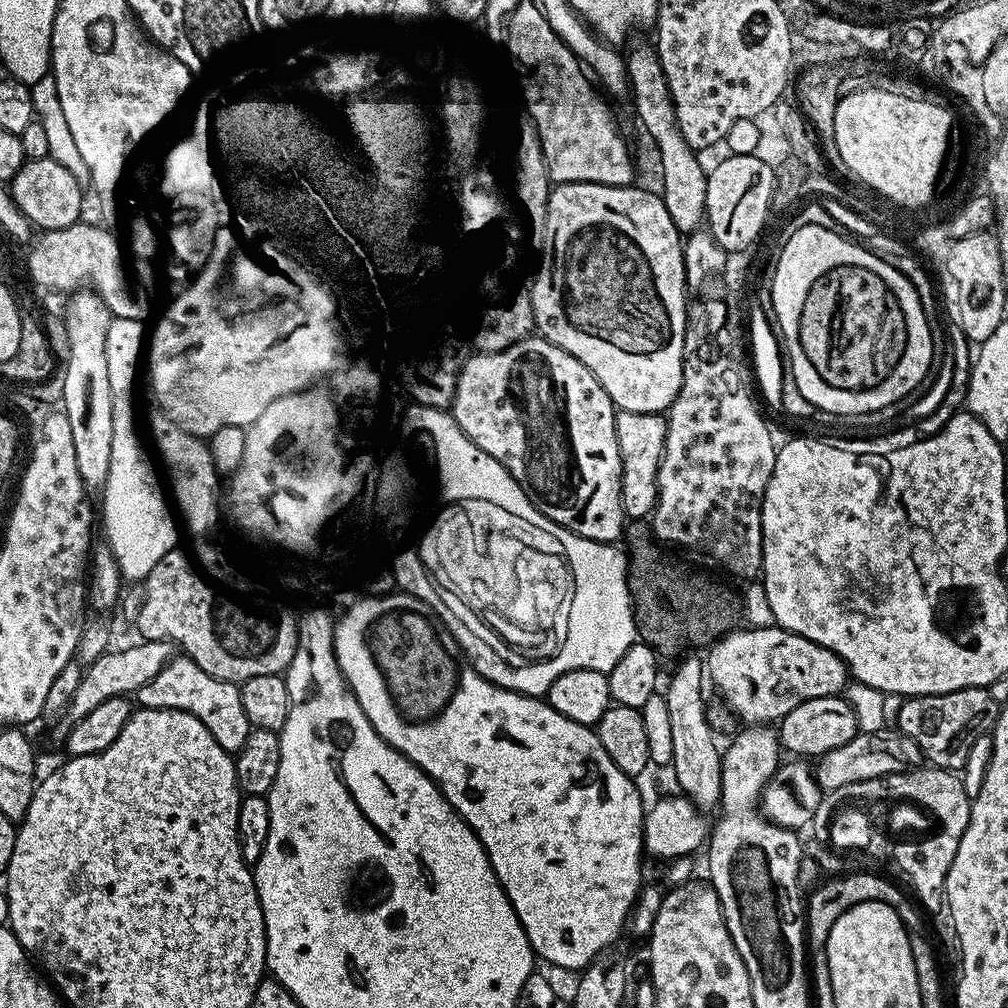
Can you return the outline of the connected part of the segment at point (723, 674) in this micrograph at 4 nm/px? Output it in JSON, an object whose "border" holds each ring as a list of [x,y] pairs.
{"border":[[[773,626],[770,628],[748,628],[733,630],[721,640],[711,645],[706,656],[706,676],[718,691],[724,695],[724,700],[741,716],[748,726],[768,726],[778,722],[794,706],[802,706],[802,702],[810,702],[810,698],[823,696],[839,696],[847,689],[850,683],[850,673],[844,662],[828,648],[818,646],[806,638],[785,628]]]}

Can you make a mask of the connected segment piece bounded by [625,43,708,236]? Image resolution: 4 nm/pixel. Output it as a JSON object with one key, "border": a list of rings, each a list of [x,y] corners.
{"border":[[[651,43],[638,45],[632,53],[627,53],[625,68],[628,71],[630,92],[634,94],[636,114],[653,142],[658,146],[664,184],[664,188],[662,187],[664,205],[681,235],[687,236],[699,229],[706,218],[707,169],[703,168],[698,160],[699,155],[695,149],[690,147],[682,137],[677,124],[676,105],[669,92],[669,84],[661,68],[655,47]]]}

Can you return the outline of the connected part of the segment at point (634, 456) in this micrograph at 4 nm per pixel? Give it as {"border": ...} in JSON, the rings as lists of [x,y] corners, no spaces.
{"border":[[[622,412],[616,414],[616,433],[622,454],[622,504],[628,520],[651,517],[656,507],[656,479],[668,438],[668,422],[658,412]]]}

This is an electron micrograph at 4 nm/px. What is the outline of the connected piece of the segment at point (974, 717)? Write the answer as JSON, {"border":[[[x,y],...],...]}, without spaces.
{"border":[[[963,688],[937,696],[913,696],[905,699],[900,705],[894,724],[900,735],[910,738],[913,745],[925,756],[927,763],[933,768],[945,768],[947,772],[959,773],[966,762],[966,754],[970,754],[970,746],[974,746],[977,738],[989,735],[1000,713],[1001,701],[992,697],[988,688]]]}

